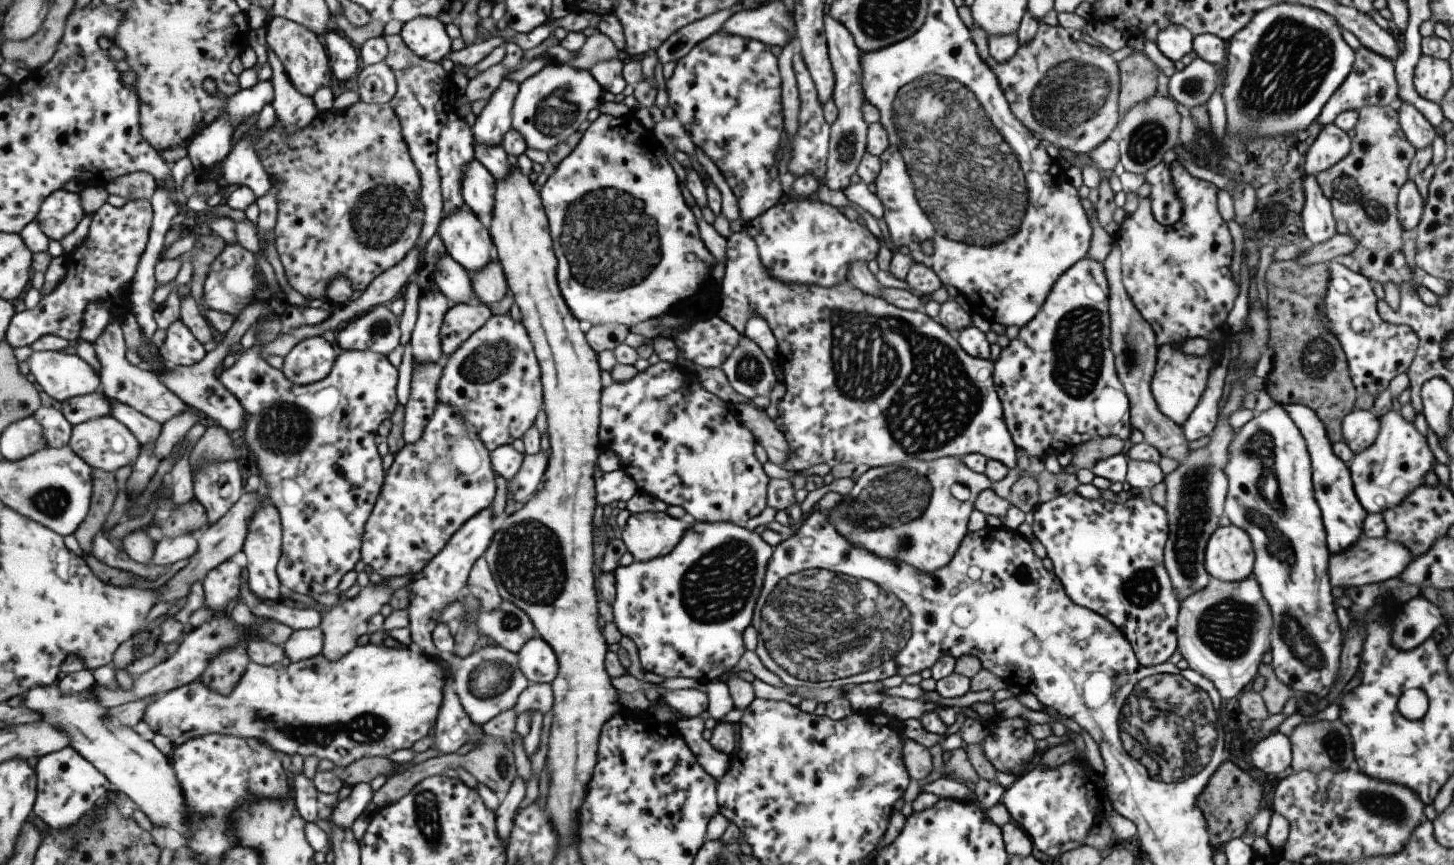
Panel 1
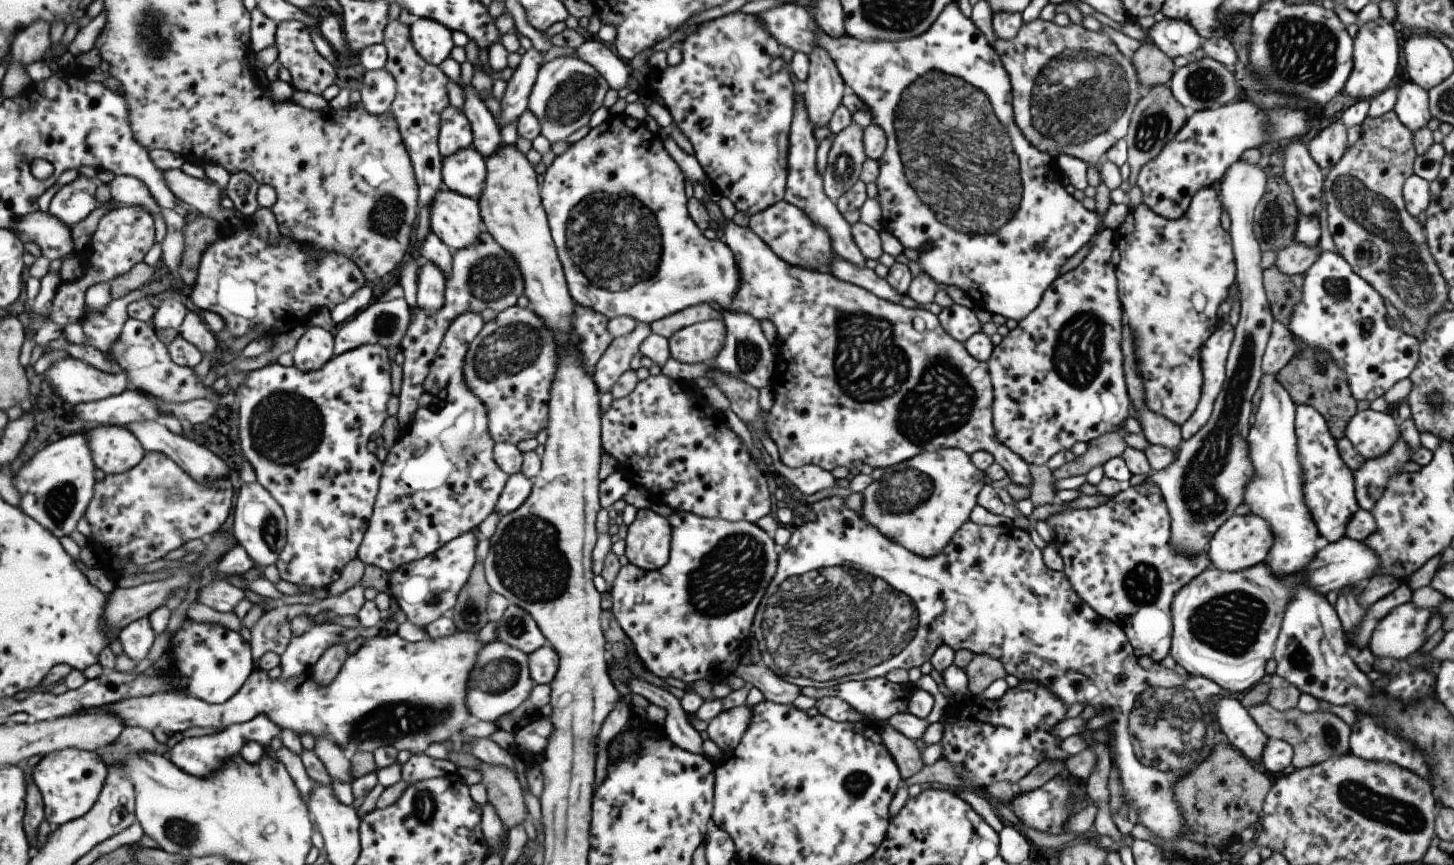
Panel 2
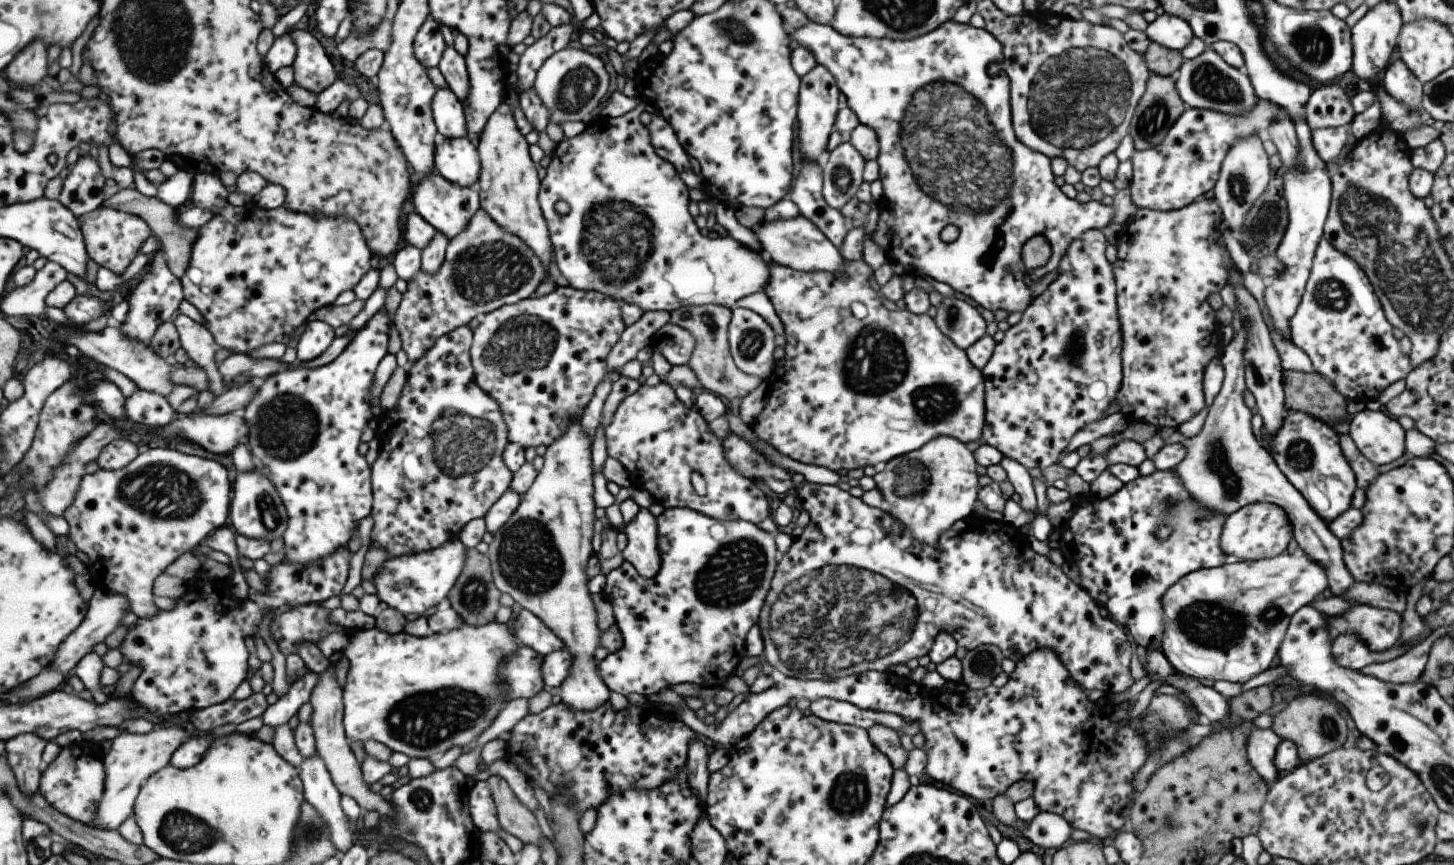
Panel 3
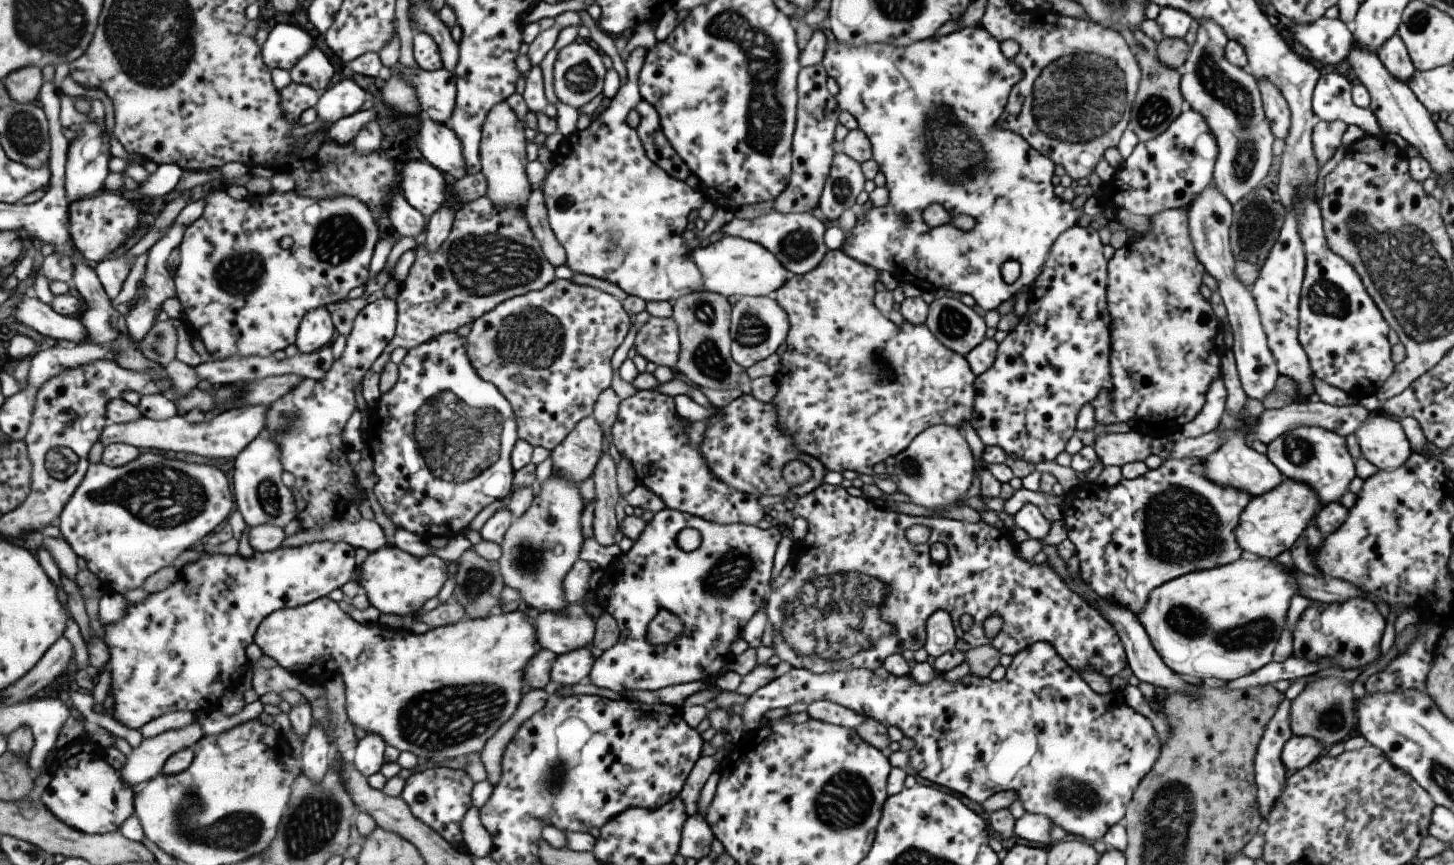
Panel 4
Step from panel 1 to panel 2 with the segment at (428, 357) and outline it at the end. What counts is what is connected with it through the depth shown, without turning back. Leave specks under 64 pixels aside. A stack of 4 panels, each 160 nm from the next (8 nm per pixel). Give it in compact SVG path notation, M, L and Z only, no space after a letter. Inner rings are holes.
M427 262L421 268L421 276L418 279L418 307L425 310L425 314L435 314L443 306L444 292L443 272L435 268L433 262Z

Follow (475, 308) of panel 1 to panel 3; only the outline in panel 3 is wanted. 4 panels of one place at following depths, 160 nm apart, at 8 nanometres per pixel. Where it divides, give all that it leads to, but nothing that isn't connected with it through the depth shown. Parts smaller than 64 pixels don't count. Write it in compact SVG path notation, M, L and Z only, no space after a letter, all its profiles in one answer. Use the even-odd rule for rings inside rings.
M459 326L449 333L437 338L437 342L429 348L429 352L417 360L417 364L407 363L407 372L409 375L407 386L403 389L403 394L397 402L398 419L393 422L393 426L387 432L378 434L380 441L380 451L376 461L372 464L372 484L374 492L374 506L372 517L375 519L375 526L370 535L370 547L383 548L389 556L395 558L409 554L425 553L442 546L444 543L458 537L463 526L471 520L483 518L488 511L492 509L492 505L500 498L507 488L510 488L512 472L505 468L505 464L501 460L501 452L507 444L507 429L503 424L501 412L497 402L488 394L485 394L475 382L473 382L473 373L470 363L469 347L472 340L472 330L467 326Z

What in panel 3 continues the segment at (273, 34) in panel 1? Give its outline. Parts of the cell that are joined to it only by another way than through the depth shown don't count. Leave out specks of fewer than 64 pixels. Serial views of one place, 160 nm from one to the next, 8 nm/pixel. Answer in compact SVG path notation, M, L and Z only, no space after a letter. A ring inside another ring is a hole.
M293 30L291 36L297 44L297 58L292 67L296 85L317 95L324 93L339 78L333 58L327 56L325 48L311 32Z

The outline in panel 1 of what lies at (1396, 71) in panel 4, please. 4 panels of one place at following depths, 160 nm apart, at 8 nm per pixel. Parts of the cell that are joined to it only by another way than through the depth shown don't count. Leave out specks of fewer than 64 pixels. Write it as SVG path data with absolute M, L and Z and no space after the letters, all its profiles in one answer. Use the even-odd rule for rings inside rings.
M1405 102L1399 103L1397 107L1398 124L1405 139L1415 150L1421 150L1431 145L1436 136L1431 124L1427 124L1425 118L1419 114L1419 110L1413 110Z

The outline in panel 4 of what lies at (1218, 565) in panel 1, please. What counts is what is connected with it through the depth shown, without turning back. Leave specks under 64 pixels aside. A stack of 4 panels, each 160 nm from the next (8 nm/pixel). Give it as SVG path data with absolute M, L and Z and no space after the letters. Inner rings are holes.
M1282 477L1281 486L1265 494L1253 497L1245 504L1233 528L1235 542L1241 551L1246 551L1260 558L1275 559L1279 554L1289 552L1292 544L1310 524L1314 514L1320 508L1315 492L1297 480Z

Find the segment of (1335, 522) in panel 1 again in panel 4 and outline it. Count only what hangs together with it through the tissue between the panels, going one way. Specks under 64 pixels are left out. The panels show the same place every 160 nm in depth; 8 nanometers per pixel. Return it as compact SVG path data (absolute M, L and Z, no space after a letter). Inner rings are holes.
M1303 425L1277 436L1266 446L1267 460L1283 477L1307 484L1315 492L1320 507L1338 502L1355 477L1354 460L1347 453L1345 439L1335 432Z

